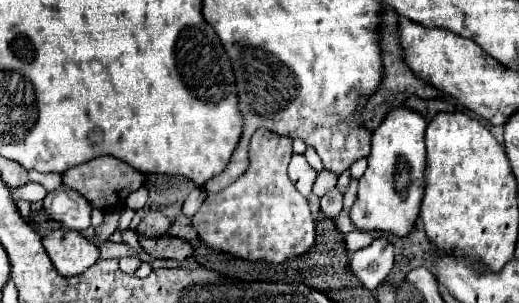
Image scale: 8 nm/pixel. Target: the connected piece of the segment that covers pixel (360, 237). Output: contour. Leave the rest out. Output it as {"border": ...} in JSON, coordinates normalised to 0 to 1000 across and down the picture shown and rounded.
{"border":[[[676,762],[665,776],[665,802],[669,802],[669,822],[672,828],[688,828],[688,822],[699,822],[707,809],[715,809],[719,782],[707,769],[707,762]]]}

